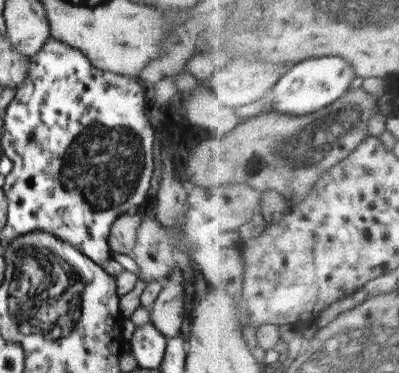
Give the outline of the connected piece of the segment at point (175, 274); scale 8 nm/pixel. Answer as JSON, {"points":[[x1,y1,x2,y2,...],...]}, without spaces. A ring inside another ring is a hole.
{"points":[[178,267,167,274,167,283,162,286,148,311,149,321,166,339,180,335,185,318,183,302,183,276]]}

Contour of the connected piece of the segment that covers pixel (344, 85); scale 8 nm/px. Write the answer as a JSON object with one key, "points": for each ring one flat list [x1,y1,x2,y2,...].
{"points":[[341,56,315,57,288,70,273,86,273,110,280,114,311,114,339,101,356,77,355,68]]}

